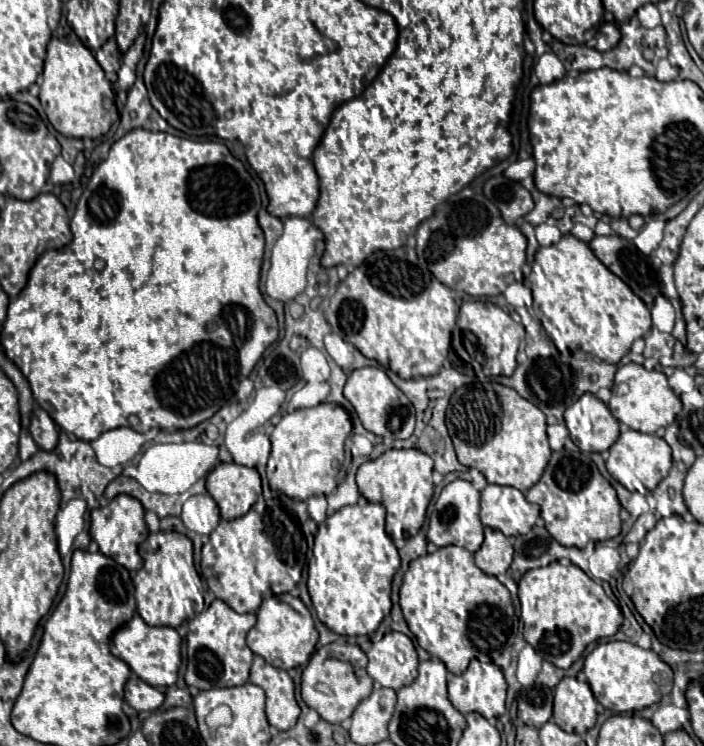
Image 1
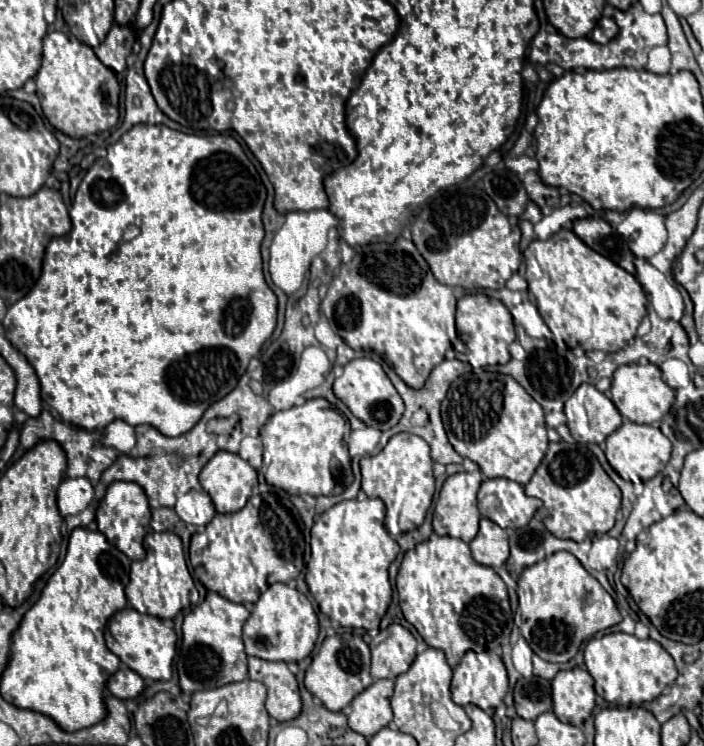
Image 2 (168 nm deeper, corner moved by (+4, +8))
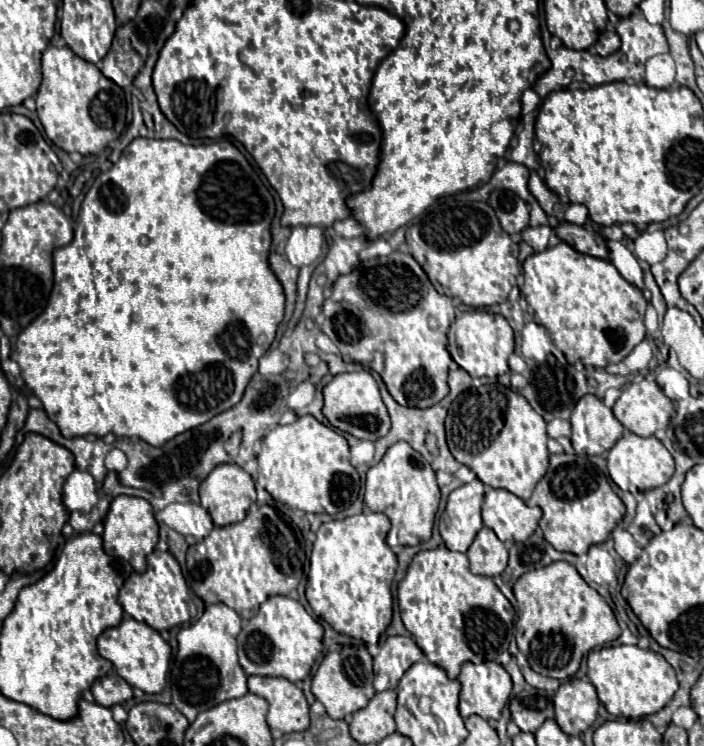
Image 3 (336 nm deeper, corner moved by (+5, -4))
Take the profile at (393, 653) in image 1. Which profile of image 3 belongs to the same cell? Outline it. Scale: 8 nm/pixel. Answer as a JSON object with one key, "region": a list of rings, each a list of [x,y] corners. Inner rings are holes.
{"region":[[[390,636],[374,658],[374,688],[394,690],[402,674],[424,658],[418,644],[408,636]]]}

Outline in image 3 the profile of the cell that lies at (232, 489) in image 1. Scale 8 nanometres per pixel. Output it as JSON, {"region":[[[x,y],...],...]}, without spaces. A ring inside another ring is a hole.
{"region":[[[220,464],[200,484],[200,500],[216,526],[240,522],[256,500],[254,480],[236,464]]]}

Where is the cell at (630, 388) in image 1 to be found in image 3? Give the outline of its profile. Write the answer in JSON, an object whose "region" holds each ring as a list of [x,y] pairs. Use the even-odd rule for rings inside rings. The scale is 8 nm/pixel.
{"region":[[[646,376],[640,382],[630,382],[622,388],[622,396],[614,404],[614,416],[624,428],[638,436],[652,436],[664,430],[670,422],[672,400],[660,392],[654,376]]]}

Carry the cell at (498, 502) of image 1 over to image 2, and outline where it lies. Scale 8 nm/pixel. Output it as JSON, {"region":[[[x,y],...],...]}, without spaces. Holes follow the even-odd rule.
{"region":[[[507,478],[483,480],[477,496],[483,518],[493,520],[501,528],[523,528],[533,518],[541,500],[523,492],[523,486]]]}

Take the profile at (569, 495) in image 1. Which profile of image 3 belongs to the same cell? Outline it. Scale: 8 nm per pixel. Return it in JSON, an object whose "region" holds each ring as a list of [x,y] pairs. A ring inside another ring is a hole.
{"region":[[[552,454],[546,476],[536,484],[536,490],[526,504],[542,508],[544,516],[540,520],[540,528],[544,538],[556,550],[572,554],[586,554],[590,546],[606,542],[610,532],[626,514],[624,502],[612,490],[606,476],[586,456],[578,454]]]}

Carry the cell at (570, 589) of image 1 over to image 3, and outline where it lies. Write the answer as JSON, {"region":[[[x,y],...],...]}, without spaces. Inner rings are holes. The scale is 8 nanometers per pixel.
{"region":[[[568,562],[526,572],[516,580],[514,596],[518,602],[516,642],[536,674],[568,680],[586,652],[616,640],[622,632],[608,602]]]}

